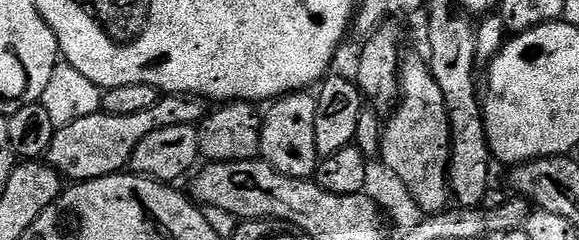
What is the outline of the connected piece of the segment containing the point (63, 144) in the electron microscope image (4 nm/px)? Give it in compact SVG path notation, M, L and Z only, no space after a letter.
M175 94L161 95L156 104L150 106L150 110L141 110L138 114L115 116L101 110L70 122L65 128L58 128L54 142L50 142L48 147L46 160L68 182L114 176L123 173L131 165L134 150L138 150L138 142L142 142L146 134L154 134L154 130L166 130L166 126L199 125L209 111L209 105L201 97Z

